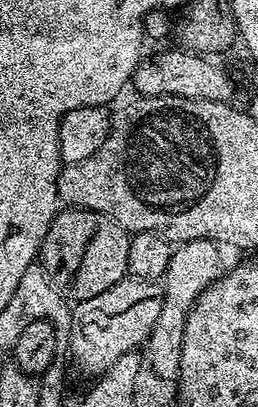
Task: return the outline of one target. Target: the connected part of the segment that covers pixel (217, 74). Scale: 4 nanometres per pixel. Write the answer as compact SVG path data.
M179 50L180 52L160 52L157 56L141 59L136 67L136 73L131 78L130 84L140 91L141 97L148 96L177 96L178 98L190 98L192 100L205 100L206 102L229 103L236 92L236 84L232 76L220 64L215 64L215 59L205 58L198 52L191 50Z

